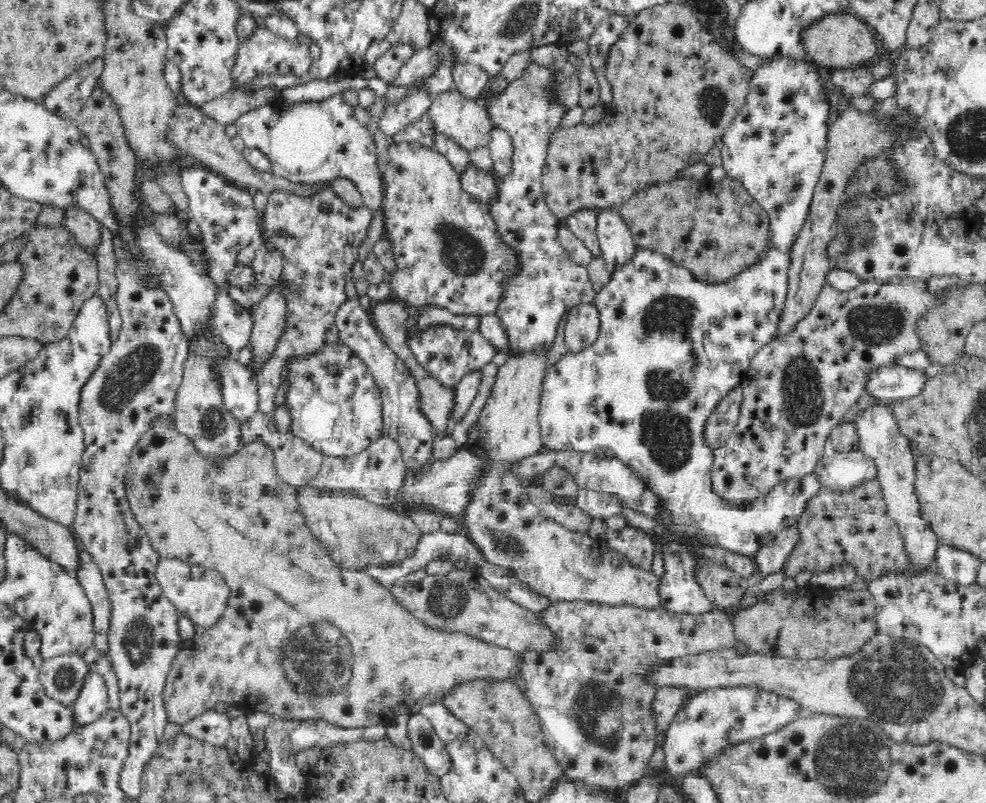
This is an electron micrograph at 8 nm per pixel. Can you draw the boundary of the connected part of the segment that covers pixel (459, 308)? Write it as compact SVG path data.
M392 143L388 166L382 173L385 187L384 221L392 243L394 265L388 273L393 296L413 306L412 320L418 318L418 308L438 306L454 315L482 316L496 313L506 286L522 270L516 249L504 241L490 207L464 191L460 175L450 162L435 149L419 143Z

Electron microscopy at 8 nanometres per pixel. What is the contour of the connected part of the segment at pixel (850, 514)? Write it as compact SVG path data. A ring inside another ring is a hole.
M877 477L862 481L850 490L821 487L817 496L809 501L797 525L801 538L783 568L785 577L794 578L805 570L812 574L830 570L844 561L857 568L859 577L867 581L881 576L887 570L910 571L902 536L896 522L888 515L884 489Z

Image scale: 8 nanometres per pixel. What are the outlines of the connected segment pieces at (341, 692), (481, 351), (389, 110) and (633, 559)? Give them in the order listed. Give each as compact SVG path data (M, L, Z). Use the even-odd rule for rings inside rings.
M160 416L154 420L154 424L152 424L152 428L147 430L143 435L142 438L136 443L136 446L133 448L130 460L127 466L127 474L125 477L125 494L128 498L128 503L130 509L132 510L132 515L134 515L134 519L136 519L136 523L140 525L142 530L146 532L147 538L151 542L153 549L157 552L160 557L163 558L176 558L182 561L188 561L189 564L196 569L197 571L201 569L211 569L217 572L220 572L221 575L224 577L226 583L230 587L230 598L228 598L228 608L226 608L226 612L222 614L222 618L218 620L218 624L216 627L206 629L205 632L201 636L197 636L194 640L190 641L187 644L186 650L184 648L180 648L179 651L173 656L171 660L169 671L167 672L167 677L165 680L165 685L163 691L161 692L161 696L163 697L164 701L164 708L166 711L167 722L170 724L182 724L185 725L188 721L191 721L200 714L204 714L208 711L214 711L214 708L218 706L218 704L235 704L240 707L244 707L247 712L258 712L258 713L272 713L282 718L286 719L298 719L298 720L324 720L324 724L333 724L335 726L340 726L340 728L368 728L372 724L380 725L385 724L386 718L397 716L398 714L405 713L407 711L411 711L413 709L417 709L419 707L423 707L424 705L435 703L438 701L442 701L444 696L448 694L448 692L452 691L452 688L456 688L456 686L462 686L462 684L466 684L466 682L472 682L472 680L483 680L488 684L492 684L492 682L506 682L506 680L512 680L516 685L523 686L523 678L522 678L522 654L523 652L516 651L514 649L504 648L502 645L495 645L494 643L489 643L488 641L482 641L480 639L476 639L474 637L470 637L468 634L464 634L462 632L451 632L445 631L444 629L434 629L428 627L426 623L418 620L414 613L410 612L398 599L394 594L391 594L388 591L388 586L384 586L374 578L374 576L368 574L367 572L359 572L358 570L350 570L350 569L342 569L340 566L336 565L330 557L327 556L326 550L321 546L321 543L318 539L316 539L310 530L306 527L304 523L304 517L302 517L302 513L300 513L300 507L298 506L298 495L297 495L297 487L292 486L286 482L284 482L279 476L278 471L276 471L276 455L274 455L274 449L266 443L266 441L262 439L254 439L253 441L248 441L247 443L243 443L240 448L235 450L235 453L230 453L229 455L224 455L222 460L218 459L218 457L209 457L200 453L198 449L196 449L196 445L192 442L192 439L188 438L184 433L180 433L177 431L176 425L174 423L174 418L172 416Z
M434 325L414 332L410 337L409 346L416 360L441 383L456 386L464 375L486 366L498 351L494 345L482 338L479 333L457 329L451 325Z
M420 82L411 86L411 92L404 96L398 104L385 105L379 121L379 129L389 139L398 130L402 130L407 124L429 112L433 97L430 96L430 93L418 89L418 86L420 86Z
M627 526L620 531L608 531L602 543L610 550L624 556L635 568L651 571L656 549L651 535Z

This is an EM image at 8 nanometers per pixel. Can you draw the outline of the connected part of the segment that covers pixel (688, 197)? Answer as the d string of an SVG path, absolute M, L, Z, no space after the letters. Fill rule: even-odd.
M726 176L722 182L710 178L670 182L638 188L616 211L628 225L637 248L660 251L677 265L687 268L696 278L708 283L719 283L751 265L769 243L769 218L764 208L742 185L742 181Z

